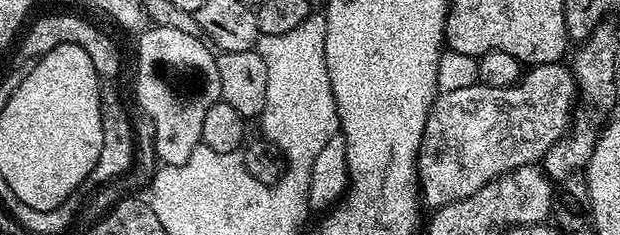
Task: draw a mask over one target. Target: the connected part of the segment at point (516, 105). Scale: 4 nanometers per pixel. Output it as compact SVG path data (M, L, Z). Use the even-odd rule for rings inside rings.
M562 61L550 62L549 64L541 64L540 66L531 66L530 69L520 77L519 81L514 82L512 86L505 88L493 88L492 86L485 86L476 84L467 88L460 88L453 92L443 92L436 97L435 103L431 106L431 111L427 117L425 124L425 132L423 139L419 145L419 193L421 195L421 202L424 207L438 208L445 204L453 204L457 200L461 200L465 196L473 196L473 192L477 192L481 188L485 188L487 182L492 182L495 178L500 178L505 172L509 172L518 166L530 166L538 163L543 158L547 149L554 144L555 141L561 140L563 134L567 133L568 127L573 121L573 111L575 102L577 104L577 89L576 80L572 71L568 69Z

